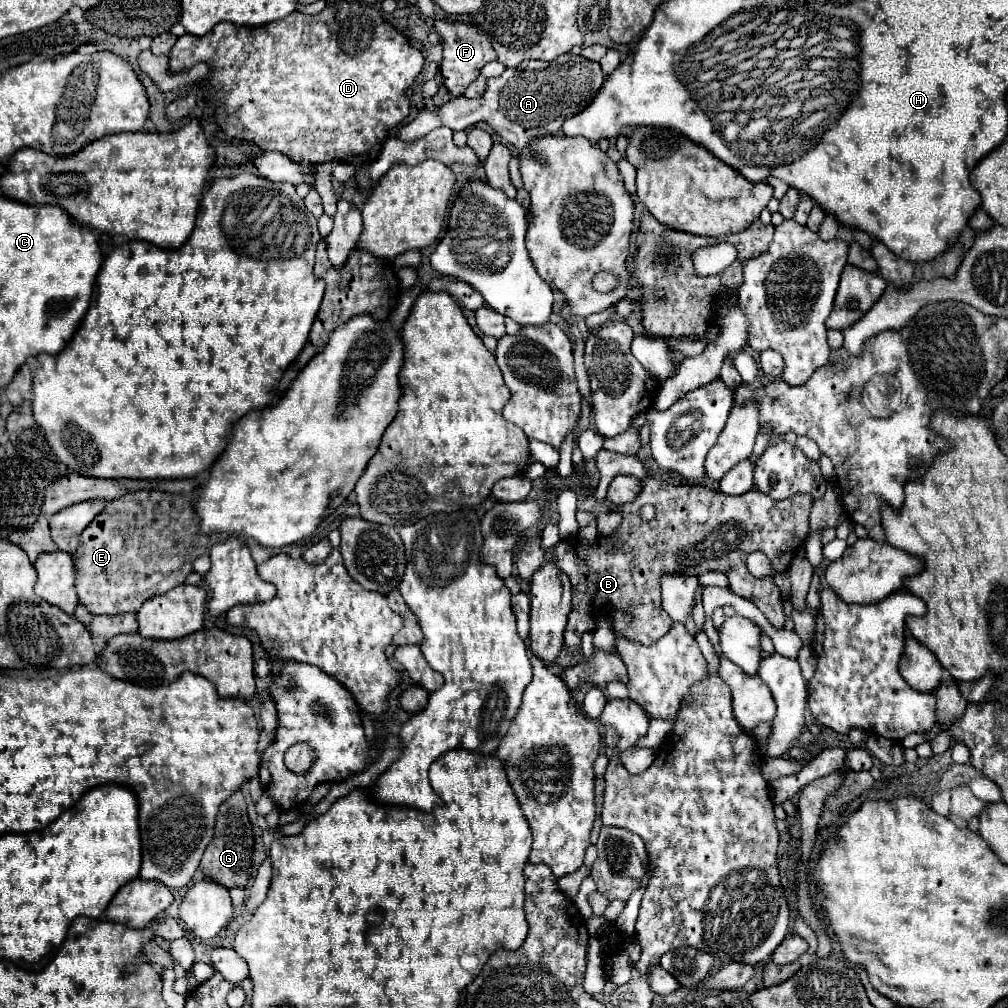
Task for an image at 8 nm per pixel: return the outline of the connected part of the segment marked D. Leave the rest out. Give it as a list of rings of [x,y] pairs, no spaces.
[[[336,2],[316,16],[292,12],[264,26],[220,22],[202,38],[194,34],[180,36],[170,50],[170,70],[182,72],[198,62],[210,64],[210,80],[204,84],[210,94],[208,98],[218,108],[216,120],[230,138],[252,140],[262,150],[282,152],[304,166],[340,160],[368,168],[380,154],[390,130],[410,112],[404,92],[422,72],[424,54],[388,24],[374,6]]]

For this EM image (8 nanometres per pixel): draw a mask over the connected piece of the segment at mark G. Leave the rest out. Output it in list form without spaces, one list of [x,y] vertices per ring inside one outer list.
[[[238,790],[234,792],[218,810],[216,826],[214,826],[214,840],[206,848],[200,870],[204,876],[216,880],[218,884],[232,888],[232,886],[248,886],[250,882],[250,868],[252,868],[252,828],[246,812],[244,794]]]

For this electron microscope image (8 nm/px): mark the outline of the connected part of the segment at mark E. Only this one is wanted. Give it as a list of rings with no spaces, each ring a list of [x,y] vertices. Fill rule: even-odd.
[[[160,490],[126,492],[126,496],[106,502],[106,508],[78,536],[78,548],[72,556],[80,604],[86,606],[86,610],[94,616],[138,612],[138,608],[148,598],[164,594],[176,584],[182,584],[192,572],[192,562],[196,560],[196,556],[202,556],[208,550],[208,542],[210,538],[198,530],[198,518],[194,516],[190,498]]]

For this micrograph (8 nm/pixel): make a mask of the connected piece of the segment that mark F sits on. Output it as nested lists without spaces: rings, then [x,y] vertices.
[[[436,20],[434,22],[434,30],[444,40],[444,44],[442,44],[444,46],[444,58],[442,58],[442,64],[440,64],[440,74],[442,74],[444,86],[448,88],[448,92],[452,96],[462,96],[466,86],[478,78],[482,66],[486,62],[496,60],[496,52],[490,46],[488,36],[482,30],[478,30],[476,26],[470,26],[470,24],[464,24],[464,22]]]

